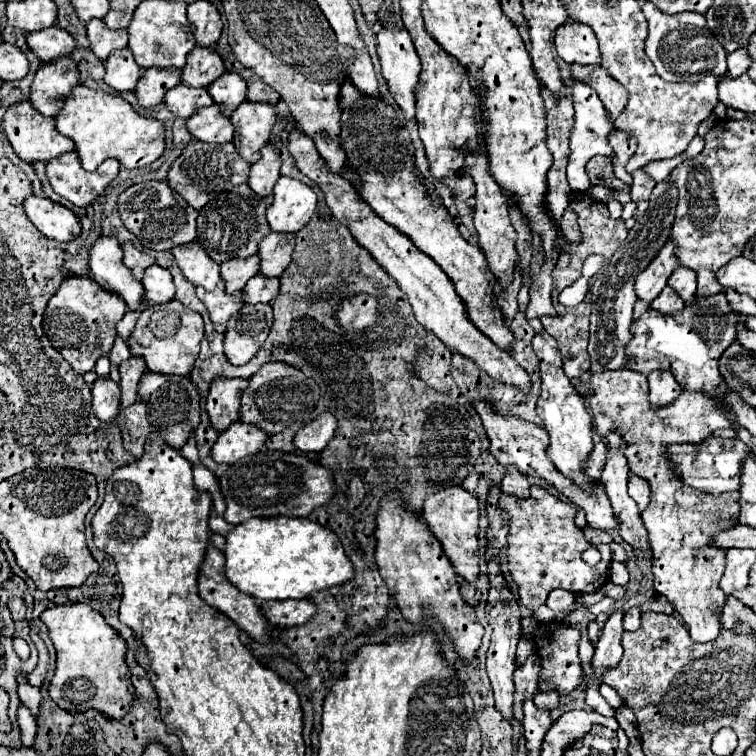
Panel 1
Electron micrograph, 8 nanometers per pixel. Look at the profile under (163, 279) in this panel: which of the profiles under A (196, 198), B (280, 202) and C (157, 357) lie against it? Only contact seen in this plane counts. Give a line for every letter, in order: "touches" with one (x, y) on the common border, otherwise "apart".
A: apart
B: apart
C: touches (161, 303)

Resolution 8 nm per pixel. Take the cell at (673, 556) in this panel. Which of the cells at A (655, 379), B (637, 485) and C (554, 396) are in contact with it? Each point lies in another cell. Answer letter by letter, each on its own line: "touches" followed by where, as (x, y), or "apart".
A: touches (649, 400)
B: touches (649, 488)
C: touches (587, 407)

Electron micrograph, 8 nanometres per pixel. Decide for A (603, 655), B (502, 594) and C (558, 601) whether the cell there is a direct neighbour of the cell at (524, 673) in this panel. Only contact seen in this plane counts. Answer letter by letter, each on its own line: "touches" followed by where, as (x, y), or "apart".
A: apart
B: touches (513, 692)
C: apart

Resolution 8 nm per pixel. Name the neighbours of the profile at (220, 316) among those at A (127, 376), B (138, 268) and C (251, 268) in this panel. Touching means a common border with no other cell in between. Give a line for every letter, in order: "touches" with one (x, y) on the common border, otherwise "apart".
A: apart
B: apart
C: touches (226, 291)

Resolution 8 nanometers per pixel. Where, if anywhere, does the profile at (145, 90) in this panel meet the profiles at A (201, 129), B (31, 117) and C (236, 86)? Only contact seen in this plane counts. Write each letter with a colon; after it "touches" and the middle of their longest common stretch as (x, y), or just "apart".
A: apart
B: apart
C: apart

